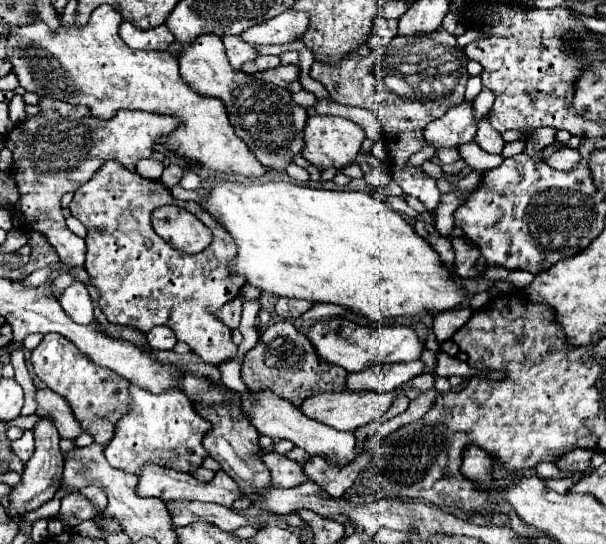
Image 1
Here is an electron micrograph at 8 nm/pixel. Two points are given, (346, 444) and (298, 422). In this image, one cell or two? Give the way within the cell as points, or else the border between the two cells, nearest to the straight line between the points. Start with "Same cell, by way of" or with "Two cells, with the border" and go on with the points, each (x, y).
Same cell, by way of (322, 434)

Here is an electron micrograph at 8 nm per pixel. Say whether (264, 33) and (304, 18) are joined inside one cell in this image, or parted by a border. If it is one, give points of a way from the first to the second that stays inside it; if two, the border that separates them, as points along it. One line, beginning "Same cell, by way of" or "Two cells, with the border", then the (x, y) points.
Same cell, by way of (270, 28)

